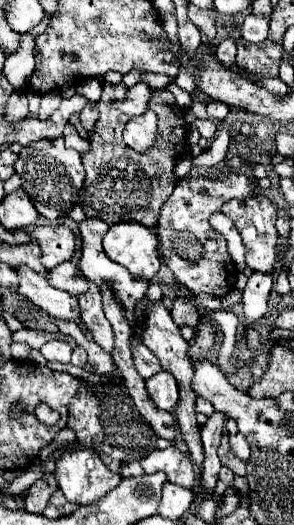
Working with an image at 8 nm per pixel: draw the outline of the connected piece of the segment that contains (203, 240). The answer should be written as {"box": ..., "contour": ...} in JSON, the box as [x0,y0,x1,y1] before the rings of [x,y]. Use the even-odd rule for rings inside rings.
{"box":[154,169,254,297],"contour":[[[220,169],[214,177],[192,175],[180,179],[170,199],[162,205],[158,225],[154,229],[162,249],[162,261],[172,271],[174,279],[184,283],[190,293],[208,293],[214,297],[224,297],[234,289],[236,267],[226,249],[224,235],[210,227],[210,215],[218,213],[222,205],[230,199],[250,197],[254,197],[254,185],[248,175],[230,169]]]}

